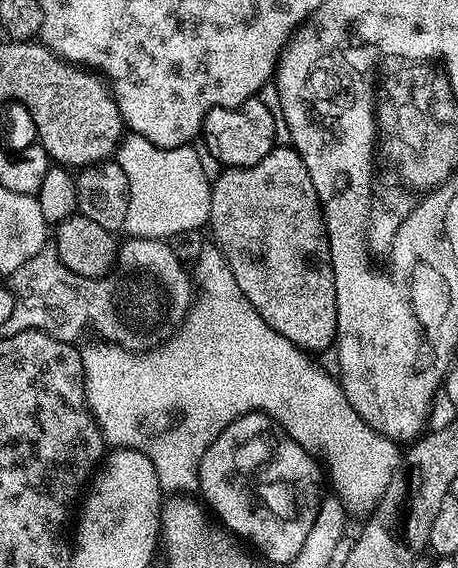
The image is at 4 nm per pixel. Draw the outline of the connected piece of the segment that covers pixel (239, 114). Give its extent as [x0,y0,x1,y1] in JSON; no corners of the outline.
[202,96,278,169]

